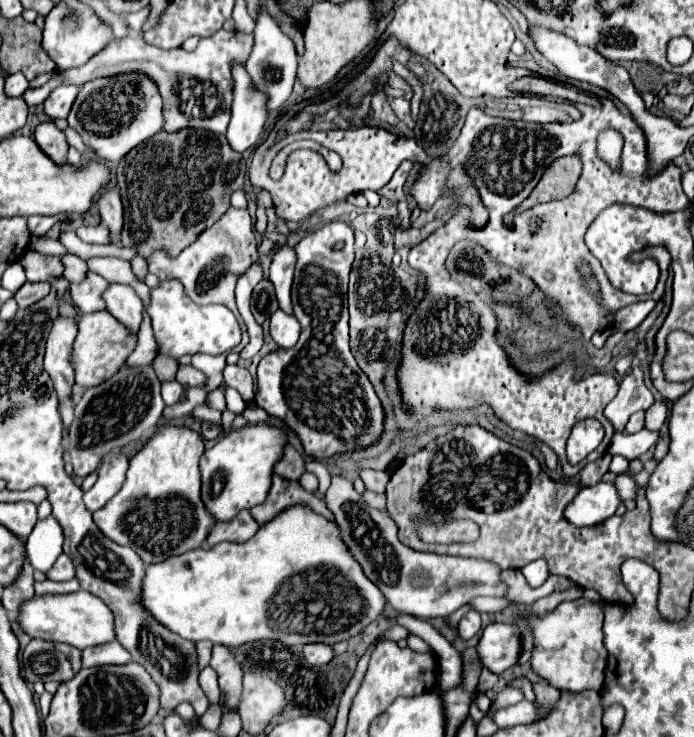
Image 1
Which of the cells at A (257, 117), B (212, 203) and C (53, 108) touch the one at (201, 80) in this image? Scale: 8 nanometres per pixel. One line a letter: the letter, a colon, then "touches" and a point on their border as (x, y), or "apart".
A: touches (232, 83)
B: touches (182, 128)
C: touches (57, 87)

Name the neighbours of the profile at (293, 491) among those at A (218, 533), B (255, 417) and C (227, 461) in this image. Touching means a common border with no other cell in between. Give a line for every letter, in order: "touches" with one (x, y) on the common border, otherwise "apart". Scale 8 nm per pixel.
A: touches (254, 518)
B: apart
C: touches (267, 493)

